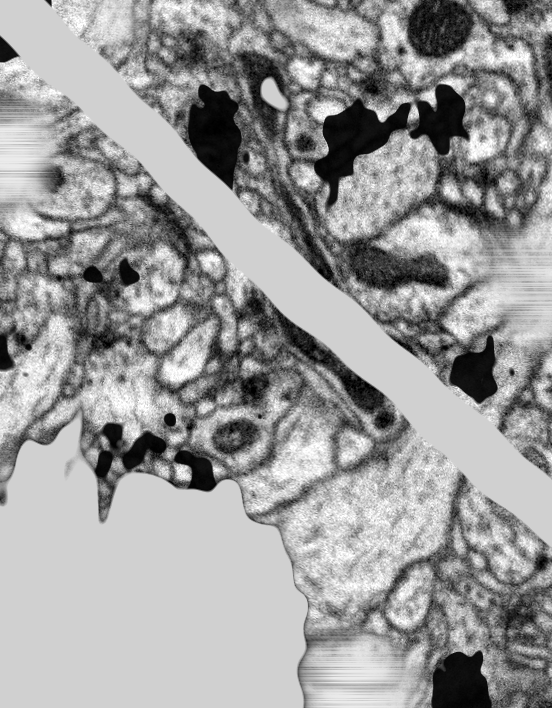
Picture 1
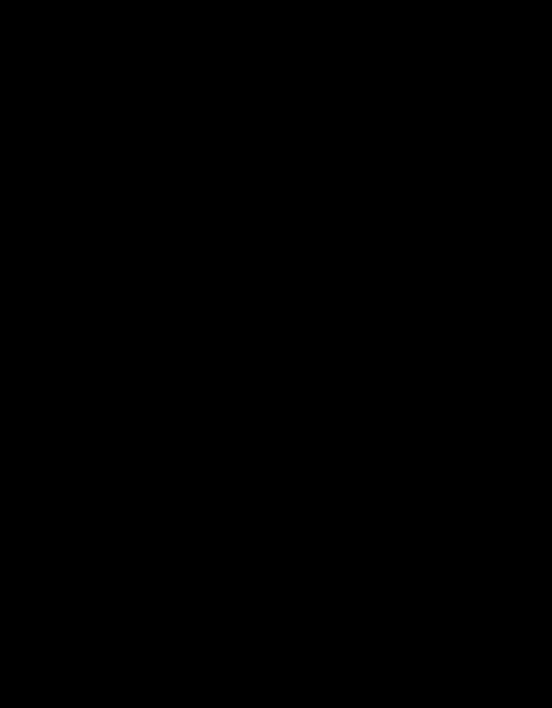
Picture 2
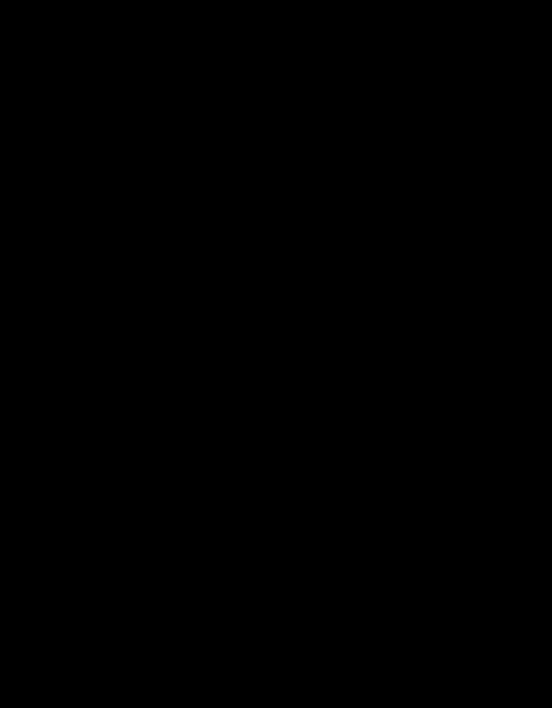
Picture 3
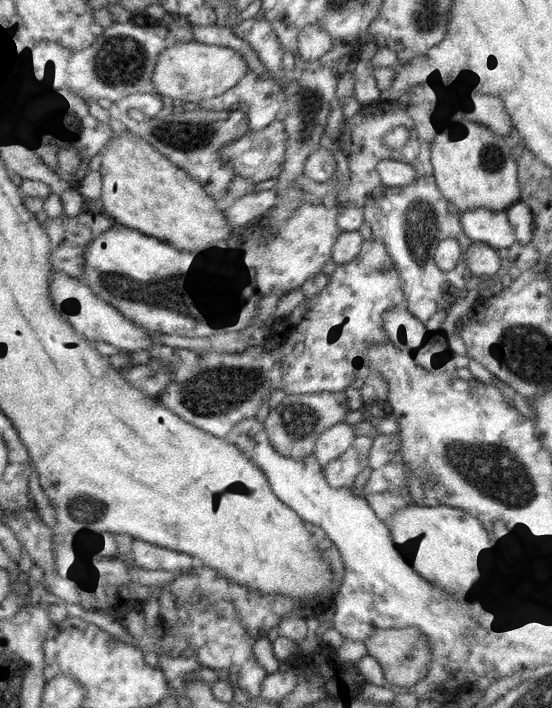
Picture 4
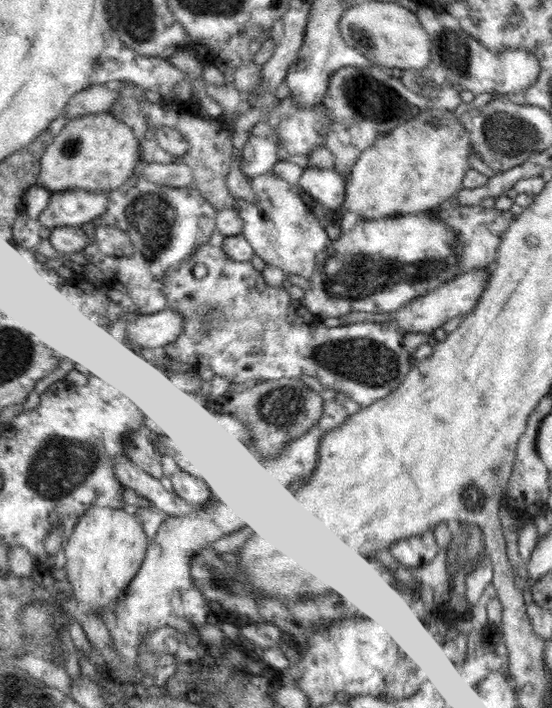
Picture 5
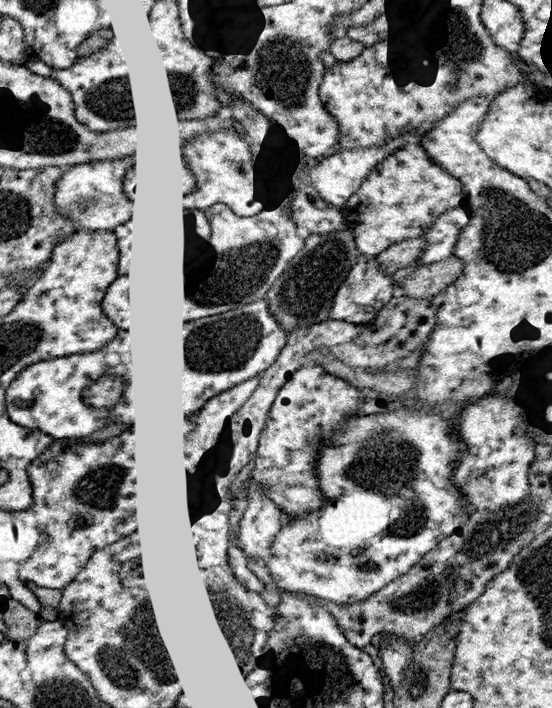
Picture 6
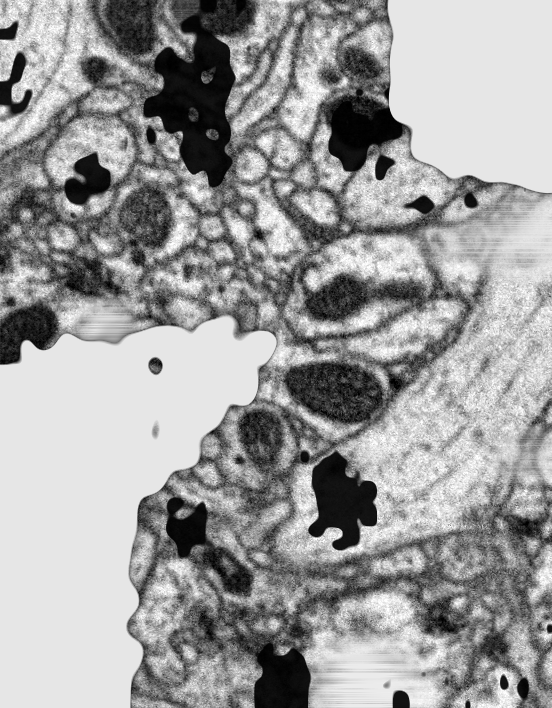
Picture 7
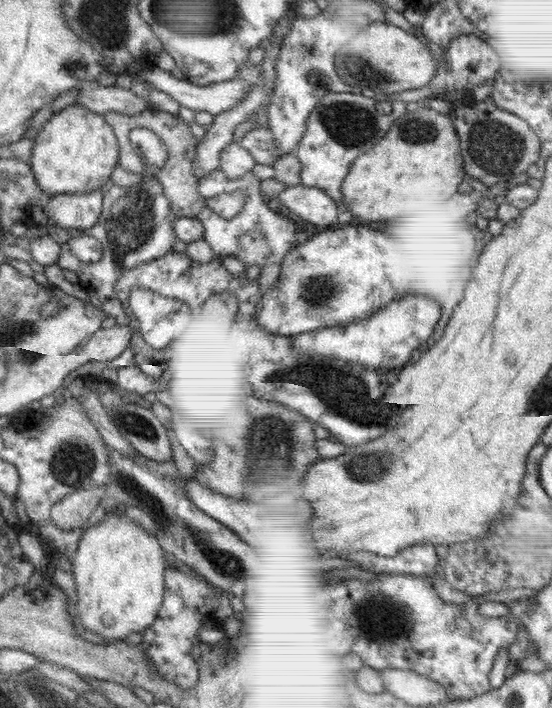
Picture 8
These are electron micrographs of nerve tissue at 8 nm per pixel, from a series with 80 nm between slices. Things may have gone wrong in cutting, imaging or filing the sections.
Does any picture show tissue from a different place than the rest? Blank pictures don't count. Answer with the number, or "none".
6

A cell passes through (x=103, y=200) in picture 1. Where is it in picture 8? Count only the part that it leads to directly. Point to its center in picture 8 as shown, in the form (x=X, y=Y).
(x=78, y=151)

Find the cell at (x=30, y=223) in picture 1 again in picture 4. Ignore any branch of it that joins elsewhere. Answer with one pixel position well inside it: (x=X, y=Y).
(x=493, y=229)

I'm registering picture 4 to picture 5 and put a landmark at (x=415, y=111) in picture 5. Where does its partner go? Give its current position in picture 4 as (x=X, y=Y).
(x=151, y=135)

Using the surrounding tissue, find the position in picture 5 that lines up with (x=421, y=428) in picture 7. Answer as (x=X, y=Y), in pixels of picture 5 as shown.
(x=435, y=401)

